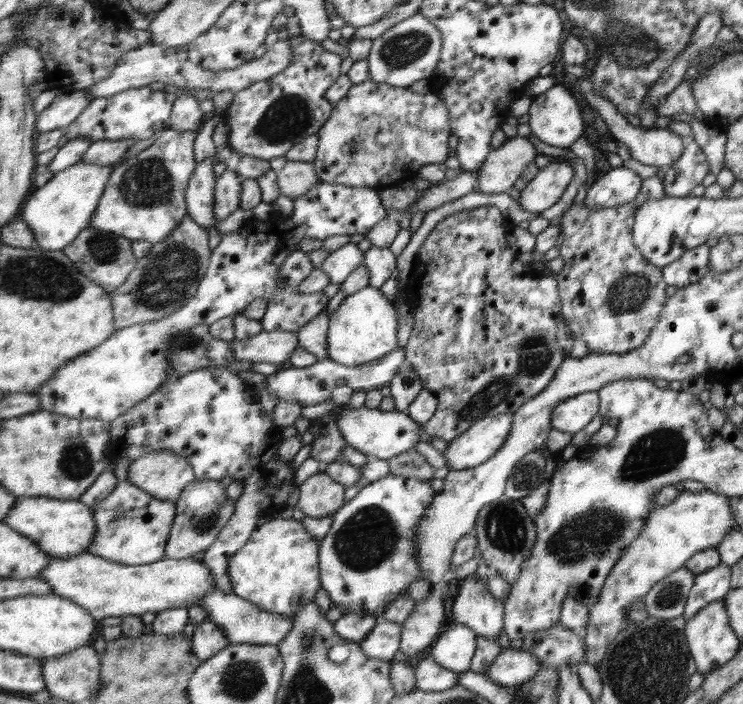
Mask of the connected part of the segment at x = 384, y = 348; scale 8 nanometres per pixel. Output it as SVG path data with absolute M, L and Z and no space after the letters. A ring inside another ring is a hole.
M369 285L348 296L329 317L327 359L345 366L365 365L398 347L398 314L377 287Z

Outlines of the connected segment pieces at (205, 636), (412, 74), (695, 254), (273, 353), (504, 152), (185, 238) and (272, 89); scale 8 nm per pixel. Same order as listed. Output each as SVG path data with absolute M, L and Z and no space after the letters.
M210 619L197 625L192 636L192 642L194 655L197 655L201 660L208 660L230 644L226 633L222 631L222 627Z
M415 13L372 40L370 54L366 58L369 64L368 79L409 88L412 82L434 74L441 62L441 48L442 34L438 28L425 15Z
M706 245L686 252L680 259L663 268L664 280L678 289L699 282L709 273L712 249Z
M275 330L272 332L262 331L248 340L237 340L228 342L234 354L235 361L250 361L253 363L279 363L289 360L294 350L299 346L296 333L286 330Z
M512 135L500 148L492 152L478 169L476 190L486 193L504 193L516 184L518 178L538 156L536 146L528 137Z
M186 216L169 237L154 243L149 254L138 260L128 280L110 294L117 329L169 317L195 296L196 286L201 285L208 260L211 260L208 234L202 230Z
M301 34L290 37L294 58L278 74L259 80L234 93L225 121L229 126L230 149L234 154L272 160L284 156L306 137L320 132L333 112L328 90L340 77L342 56L326 52Z

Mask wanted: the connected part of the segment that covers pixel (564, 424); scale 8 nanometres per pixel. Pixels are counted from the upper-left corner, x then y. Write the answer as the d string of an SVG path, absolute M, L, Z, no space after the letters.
M598 391L580 393L567 398L553 410L553 428L560 432L575 434L590 424L592 418L600 412L600 402Z

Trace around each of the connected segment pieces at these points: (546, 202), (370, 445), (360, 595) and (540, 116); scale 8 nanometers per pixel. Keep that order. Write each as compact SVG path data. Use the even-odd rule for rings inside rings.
M553 159L550 164L540 168L538 174L528 182L528 186L520 191L518 204L525 212L540 214L560 200L560 196L564 194L564 190L572 182L572 178L574 178L574 168L568 164L568 160Z
M348 405L337 406L332 410L336 415L338 429L346 438L346 442L356 450L367 454L374 454L376 458L388 460L398 454L406 453L406 450L416 448L420 442L420 428L423 423L410 417L402 411L383 411L372 408L349 408Z
M390 473L380 480L365 482L358 494L333 514L333 526L330 526L329 533L321 540L320 565L321 588L324 588L328 593L334 607L340 608L340 610L344 612L344 615L356 612L356 614L370 614L377 619L378 617L382 617L382 614L385 614L386 607L392 604L394 600L406 596L406 588L408 588L410 584L422 580L420 561L418 561L418 555L416 555L418 554L418 543L416 543L416 539L414 538L416 538L416 528L418 528L418 522L421 522L422 514L430 508L436 496L437 492L430 487L430 481L423 481L412 477L396 476Z
M555 84L546 92L536 95L529 103L528 114L531 133L537 136L543 143L552 146L566 148L574 144L582 136L584 128L584 118L580 114L580 106L572 92L562 84Z

